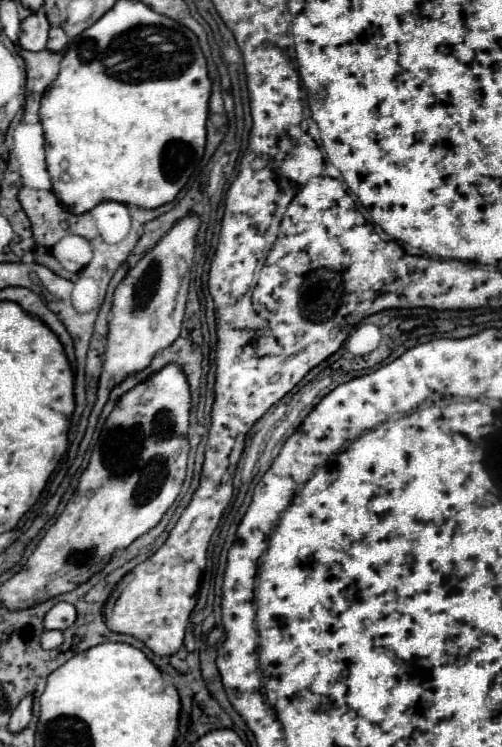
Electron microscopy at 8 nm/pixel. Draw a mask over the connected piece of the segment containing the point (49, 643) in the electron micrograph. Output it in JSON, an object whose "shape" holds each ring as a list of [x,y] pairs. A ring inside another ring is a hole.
{"shape":[[[44,631],[42,633],[42,647],[56,649],[62,645],[62,631]]]}

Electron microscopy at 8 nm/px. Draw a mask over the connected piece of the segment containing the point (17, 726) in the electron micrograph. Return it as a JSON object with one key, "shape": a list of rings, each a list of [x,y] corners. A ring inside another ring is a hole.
{"shape":[[[26,695],[18,707],[14,709],[12,713],[12,719],[10,719],[10,731],[22,731],[30,719],[32,719],[32,705],[34,705],[34,695]]]}

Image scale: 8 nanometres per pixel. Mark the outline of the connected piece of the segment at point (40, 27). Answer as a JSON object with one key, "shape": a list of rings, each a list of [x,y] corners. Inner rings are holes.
{"shape":[[[36,11],[22,21],[18,43],[20,43],[22,49],[42,51],[42,49],[46,49],[48,31],[50,31],[50,23],[48,23],[44,11]]]}

